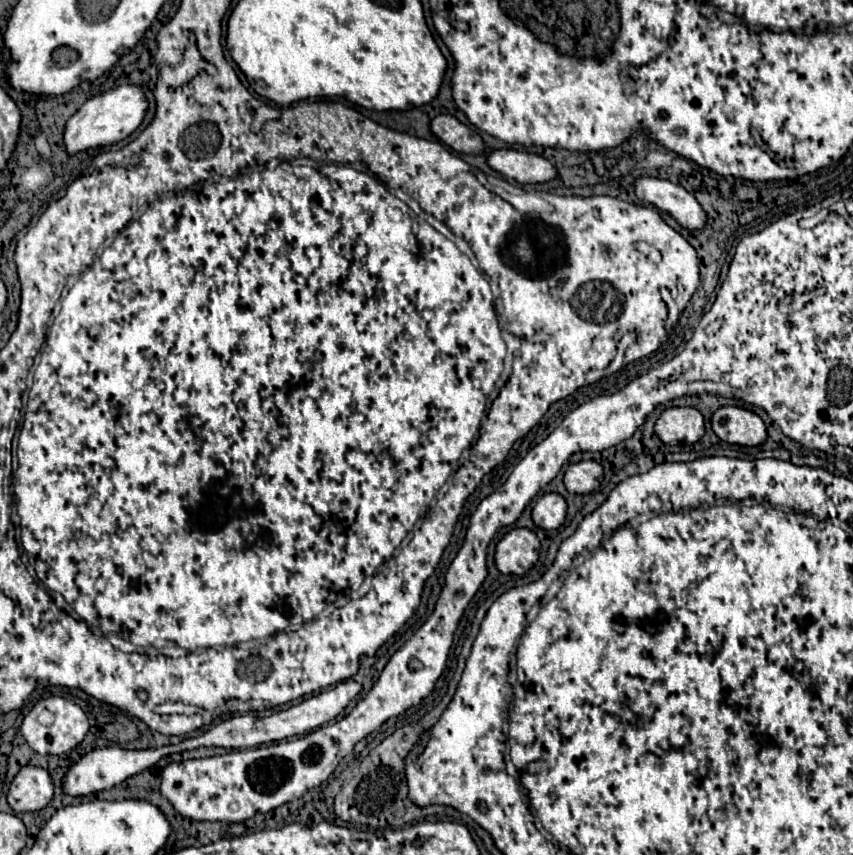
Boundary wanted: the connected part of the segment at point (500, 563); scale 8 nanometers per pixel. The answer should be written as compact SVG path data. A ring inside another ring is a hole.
M512 528L500 538L494 552L496 568L502 574L524 574L538 560L540 540L528 528Z

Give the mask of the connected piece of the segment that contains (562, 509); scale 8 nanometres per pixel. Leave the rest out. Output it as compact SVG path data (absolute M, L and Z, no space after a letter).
M556 492L542 494L532 508L534 524L544 530L558 528L564 522L564 518L566 518L566 500Z

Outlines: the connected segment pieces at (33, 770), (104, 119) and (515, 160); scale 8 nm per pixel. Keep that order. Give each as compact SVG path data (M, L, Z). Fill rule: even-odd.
M24 766L12 780L8 804L14 812L42 810L54 794L50 774L38 766Z
M118 86L100 96L90 98L78 108L78 112L68 118L64 128L64 150L66 154L78 154L88 148L102 148L128 138L142 122L146 114L146 98L138 86Z
M500 148L492 150L486 158L488 166L500 172L506 178L512 178L520 184L534 184L534 182L548 182L556 176L554 166L538 156L524 150L514 148Z

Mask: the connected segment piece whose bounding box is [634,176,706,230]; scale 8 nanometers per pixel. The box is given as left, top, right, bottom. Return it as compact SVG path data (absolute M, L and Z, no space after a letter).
M640 176L634 180L634 192L640 200L672 214L678 220L678 224L682 224L688 230L698 230L706 222L706 214L696 202L696 198L670 180Z

